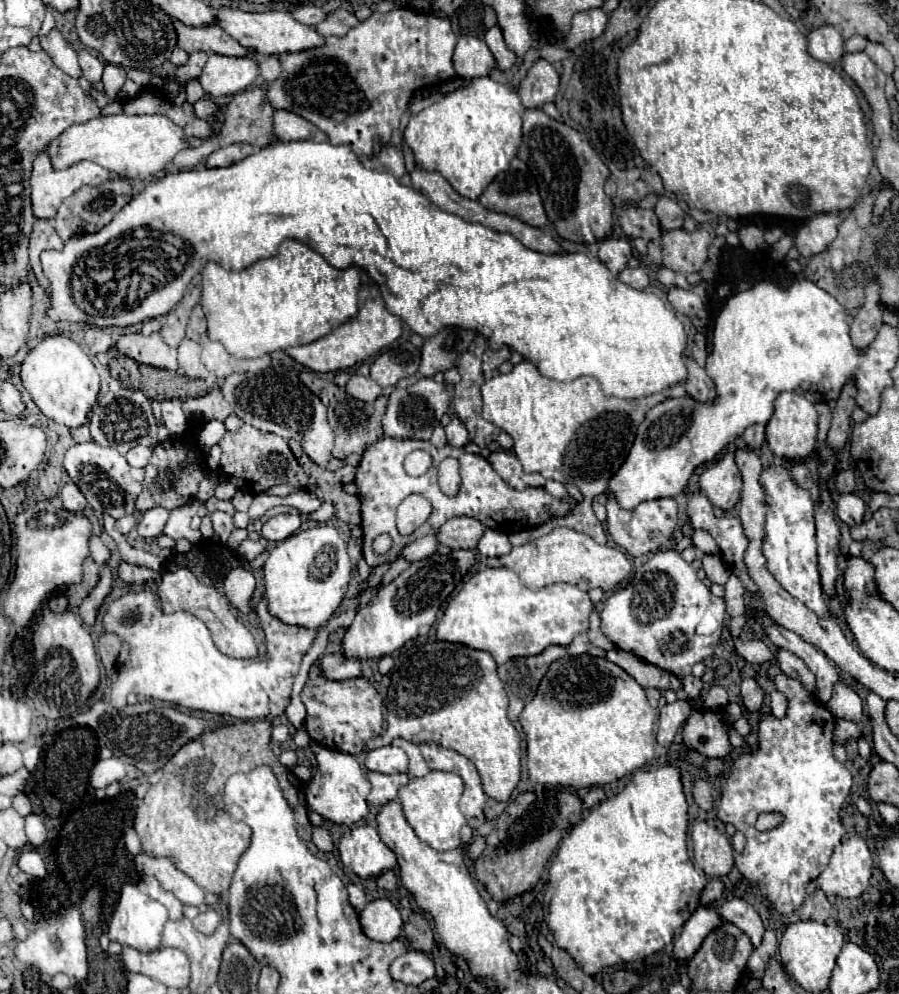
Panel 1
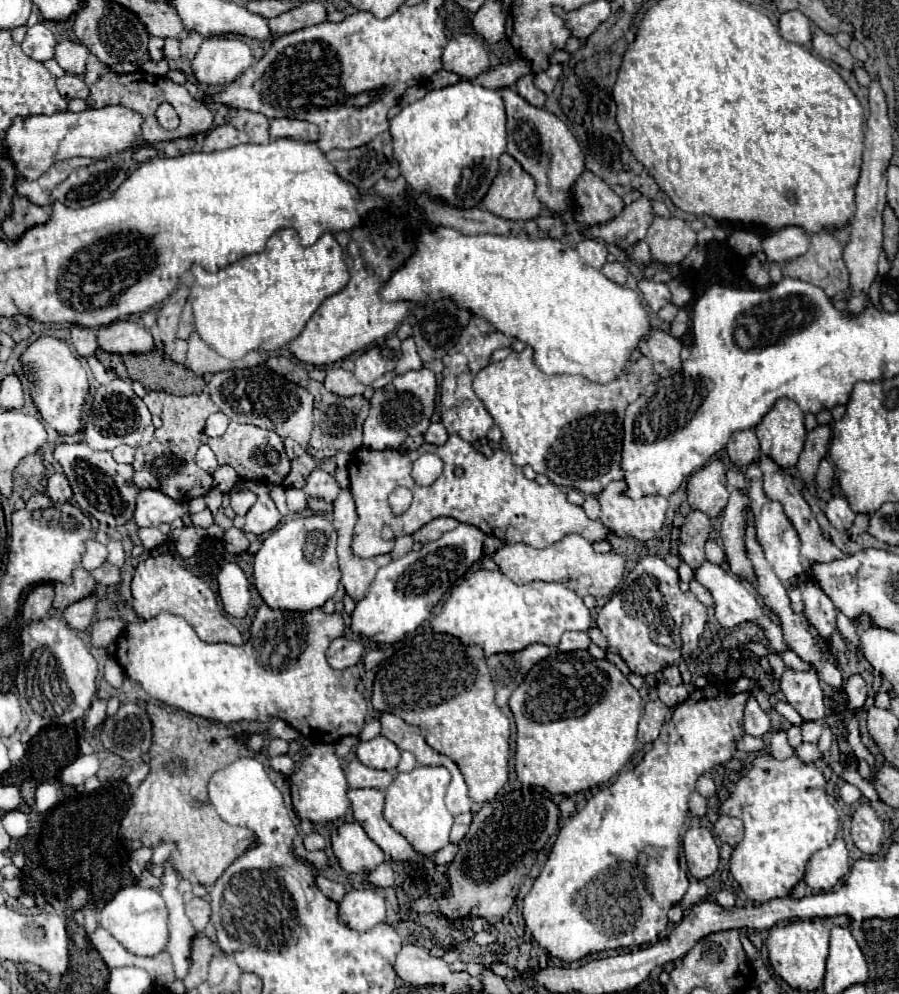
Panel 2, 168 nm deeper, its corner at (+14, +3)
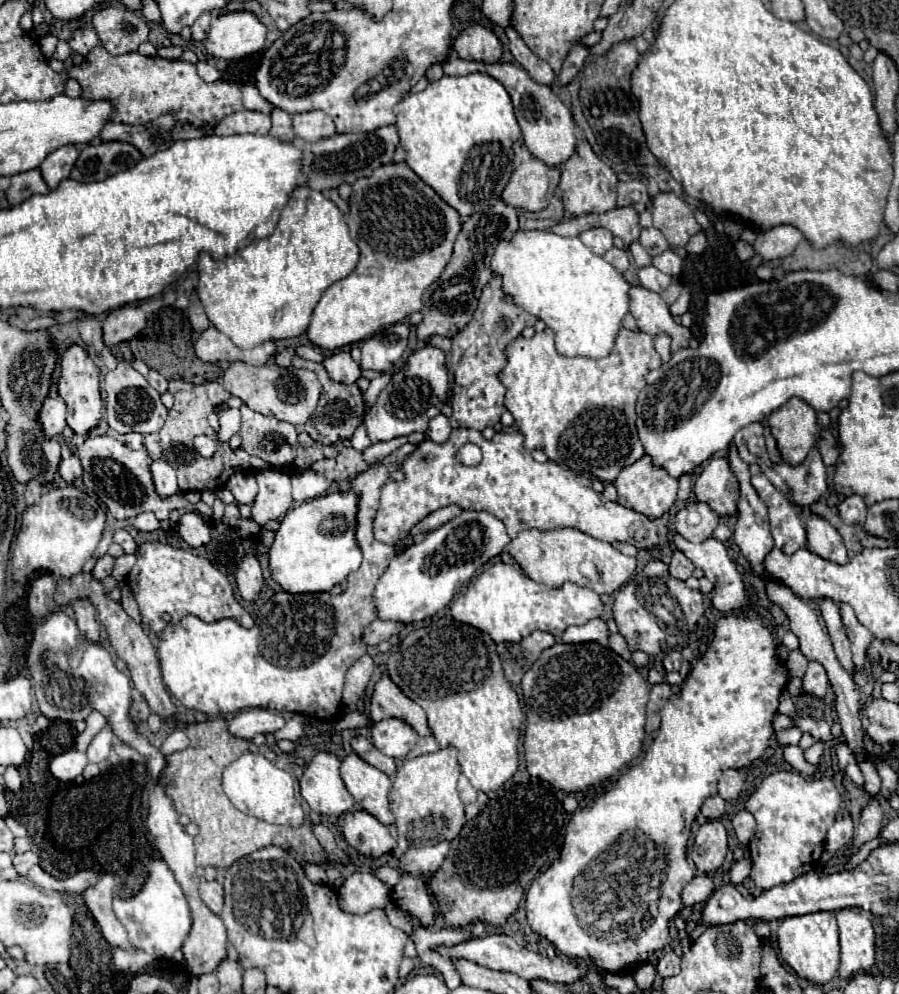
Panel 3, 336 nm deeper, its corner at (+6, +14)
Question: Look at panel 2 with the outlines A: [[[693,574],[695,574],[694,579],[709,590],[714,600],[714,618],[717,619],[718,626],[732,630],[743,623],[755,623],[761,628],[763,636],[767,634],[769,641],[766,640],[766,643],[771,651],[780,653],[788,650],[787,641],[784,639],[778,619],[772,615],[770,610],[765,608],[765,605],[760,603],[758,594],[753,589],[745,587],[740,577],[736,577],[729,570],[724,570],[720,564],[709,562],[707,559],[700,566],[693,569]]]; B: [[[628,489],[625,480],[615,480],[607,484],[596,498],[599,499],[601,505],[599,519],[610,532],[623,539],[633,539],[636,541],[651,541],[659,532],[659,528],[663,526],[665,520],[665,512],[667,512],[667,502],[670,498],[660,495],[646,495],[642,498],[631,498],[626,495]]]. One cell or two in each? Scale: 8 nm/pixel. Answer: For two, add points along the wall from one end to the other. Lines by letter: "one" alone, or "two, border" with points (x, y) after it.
A: one
B: one

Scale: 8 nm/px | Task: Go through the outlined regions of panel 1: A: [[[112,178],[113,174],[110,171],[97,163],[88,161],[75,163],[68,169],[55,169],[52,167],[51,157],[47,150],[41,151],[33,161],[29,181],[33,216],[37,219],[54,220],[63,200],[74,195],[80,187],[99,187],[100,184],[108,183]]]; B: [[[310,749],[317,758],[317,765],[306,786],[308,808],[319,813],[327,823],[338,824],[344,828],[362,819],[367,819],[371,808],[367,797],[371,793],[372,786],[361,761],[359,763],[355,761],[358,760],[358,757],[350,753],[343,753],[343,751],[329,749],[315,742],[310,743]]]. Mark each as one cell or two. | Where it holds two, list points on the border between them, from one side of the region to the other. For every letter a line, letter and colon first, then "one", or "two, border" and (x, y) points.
A: one
B: one

